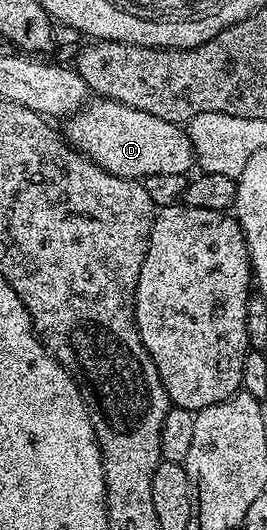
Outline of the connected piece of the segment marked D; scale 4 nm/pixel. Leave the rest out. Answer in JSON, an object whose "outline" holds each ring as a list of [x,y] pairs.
{"outline":[[[91,98],[65,123],[64,138],[71,147],[116,177],[141,181],[152,173],[186,175],[189,167],[193,168],[196,163],[189,134],[179,124],[152,117],[152,113],[132,109],[120,101]]]}

